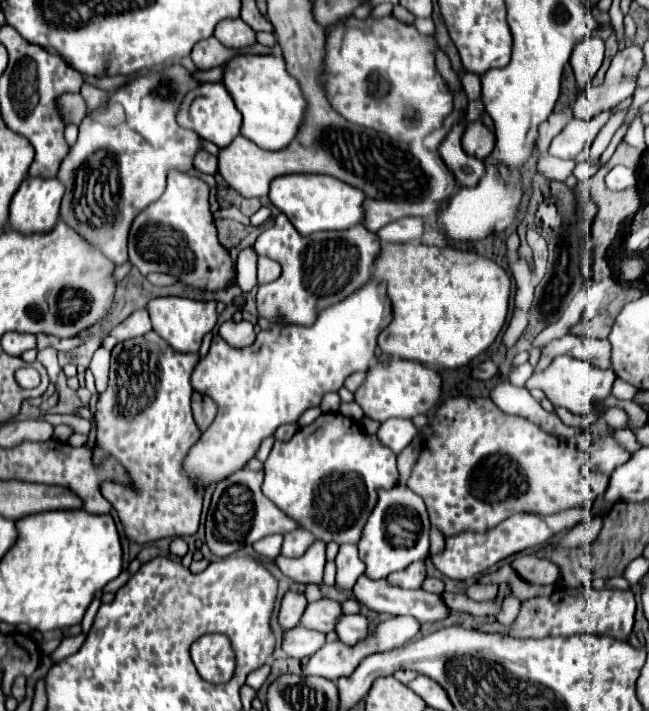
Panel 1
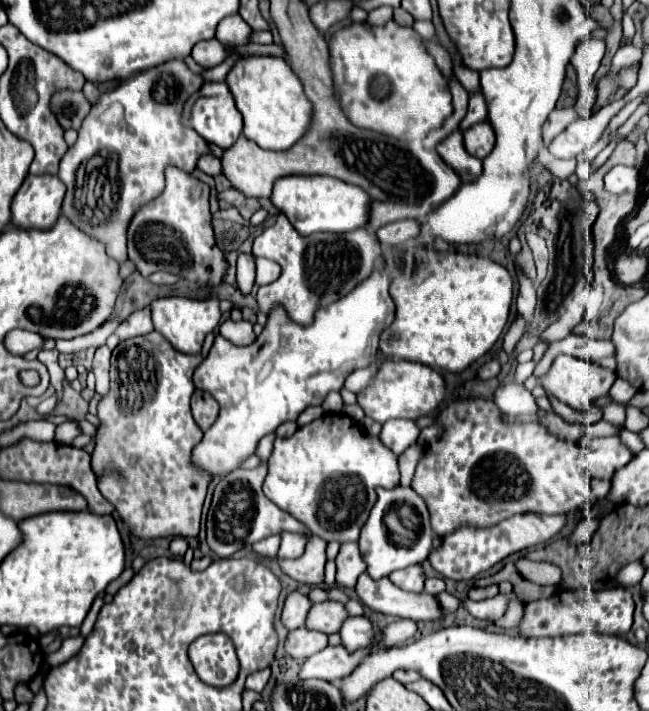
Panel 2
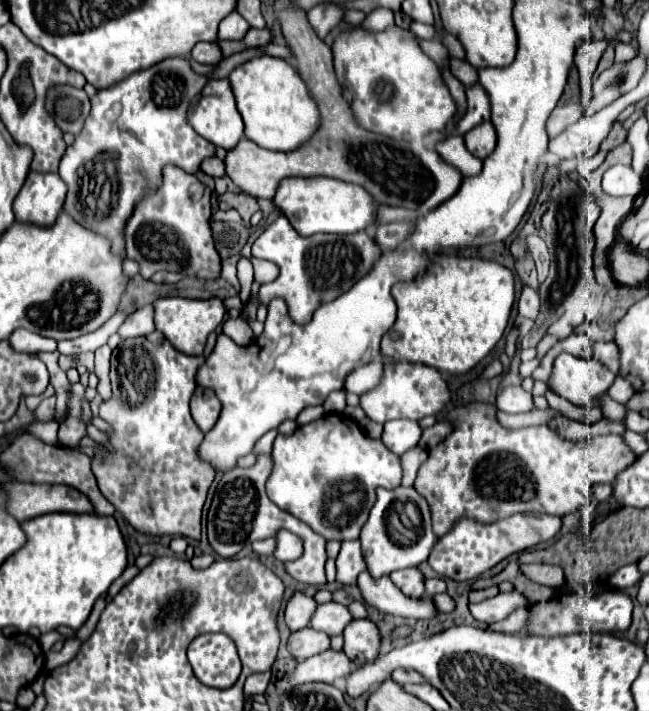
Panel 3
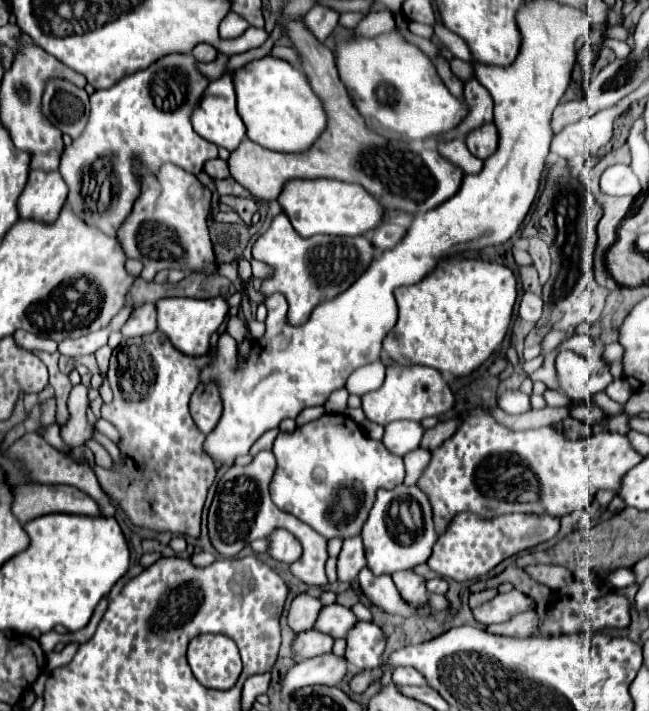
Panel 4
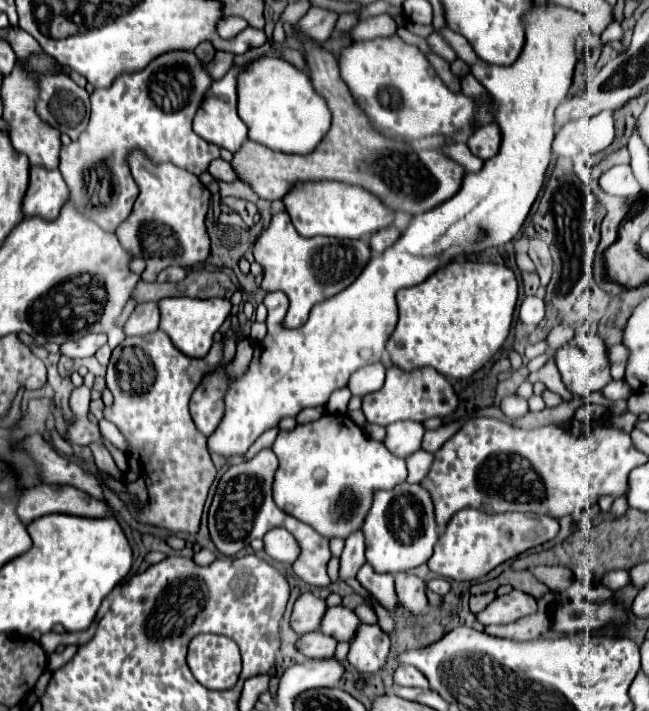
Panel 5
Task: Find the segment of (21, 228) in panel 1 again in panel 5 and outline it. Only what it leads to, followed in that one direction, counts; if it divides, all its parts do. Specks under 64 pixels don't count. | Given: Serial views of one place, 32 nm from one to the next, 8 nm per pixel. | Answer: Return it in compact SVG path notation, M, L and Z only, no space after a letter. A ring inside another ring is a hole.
M30 168L30 184L22 200L26 218L38 216L42 220L56 220L60 208L68 200L68 186L58 170Z

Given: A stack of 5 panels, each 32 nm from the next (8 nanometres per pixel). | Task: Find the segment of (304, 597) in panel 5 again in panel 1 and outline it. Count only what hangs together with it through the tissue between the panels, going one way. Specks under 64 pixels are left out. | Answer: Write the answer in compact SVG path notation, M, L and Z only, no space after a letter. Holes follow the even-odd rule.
M286 592L282 602L280 602L280 612L278 612L278 624L282 628L294 628L296 624L300 624L300 616L306 608L306 598L304 594L298 592Z

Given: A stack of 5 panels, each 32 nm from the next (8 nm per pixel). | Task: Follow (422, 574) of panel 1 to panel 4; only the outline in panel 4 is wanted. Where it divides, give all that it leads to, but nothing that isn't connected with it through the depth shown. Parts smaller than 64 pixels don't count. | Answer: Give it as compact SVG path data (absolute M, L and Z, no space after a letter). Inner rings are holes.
M404 570L404 572L394 572L392 580L398 588L404 600L410 604L422 606L428 602L428 592L424 586L424 578L418 576L414 570Z

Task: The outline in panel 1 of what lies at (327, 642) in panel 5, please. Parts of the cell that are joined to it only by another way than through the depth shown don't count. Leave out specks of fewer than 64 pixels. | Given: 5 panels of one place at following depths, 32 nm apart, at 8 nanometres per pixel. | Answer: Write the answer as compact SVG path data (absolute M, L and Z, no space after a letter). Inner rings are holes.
M296 626L292 630L284 630L282 650L292 658L308 658L316 650L324 646L324 634L316 630L308 630L304 626Z

